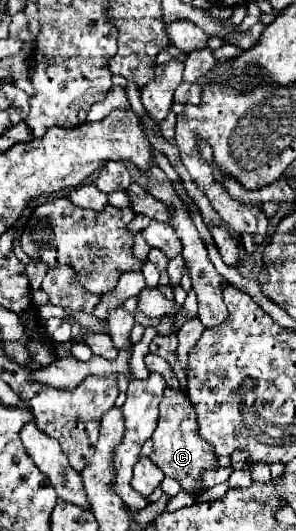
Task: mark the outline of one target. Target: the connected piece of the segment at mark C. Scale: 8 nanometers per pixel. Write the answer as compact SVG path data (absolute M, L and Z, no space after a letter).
M166 387L164 397L160 401L160 419L158 419L158 427L152 435L152 441L154 441L152 461L164 471L166 477L176 479L186 493L194 493L198 499L198 495L206 491L200 485L202 471L204 469L216 469L218 457L214 455L214 449L198 435L198 423L196 423L194 407L184 397L184 393L180 389Z

